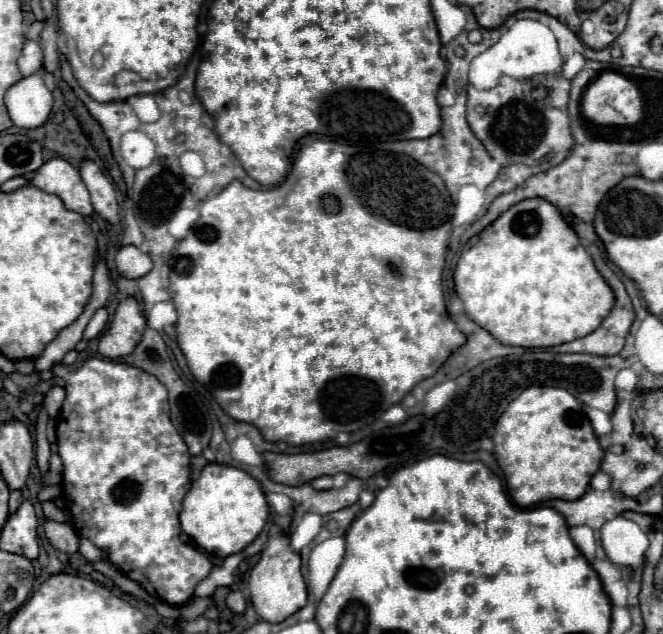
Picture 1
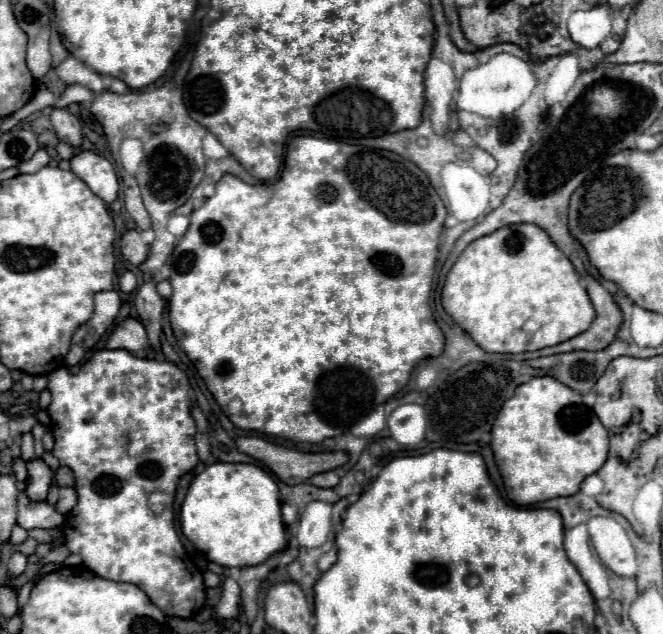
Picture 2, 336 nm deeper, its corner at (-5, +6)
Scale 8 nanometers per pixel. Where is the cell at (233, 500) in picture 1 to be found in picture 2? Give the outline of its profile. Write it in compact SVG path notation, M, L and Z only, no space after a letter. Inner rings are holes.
M216 462L200 472L180 510L182 532L212 562L220 566L262 564L268 556L286 548L286 532L280 516L276 482L254 464Z

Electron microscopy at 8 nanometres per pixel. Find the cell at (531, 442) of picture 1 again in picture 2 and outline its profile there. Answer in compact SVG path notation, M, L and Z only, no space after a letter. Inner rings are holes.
M542 376L520 384L514 396L504 402L492 426L490 446L496 458L496 466L502 474L508 498L518 506L530 506L550 498L576 494L580 490L582 480L594 474L606 462L608 432L598 420L598 416L582 402L580 392L568 388L558 380L552 380L550 376Z

